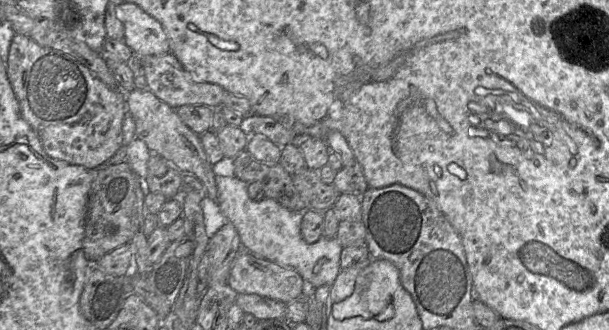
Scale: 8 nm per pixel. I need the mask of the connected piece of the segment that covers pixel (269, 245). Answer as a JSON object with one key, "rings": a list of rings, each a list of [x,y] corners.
{"rings":[[[216,174],[216,184],[217,203],[228,222],[238,231],[243,249],[257,258],[295,270],[305,280],[308,289],[333,284],[341,271],[340,257],[344,248],[336,237],[321,237],[309,244],[301,236],[302,212],[290,211],[268,197],[261,201],[252,200],[248,195],[249,184],[236,176]]]}

